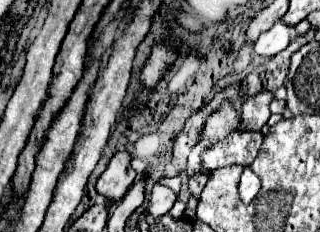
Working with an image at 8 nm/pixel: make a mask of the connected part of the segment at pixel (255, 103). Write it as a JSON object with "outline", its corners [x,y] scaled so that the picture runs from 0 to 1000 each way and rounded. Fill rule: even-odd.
{"outline":[[[825,388],[794,414],[769,414],[756,448],[763,543],[775,543],[781,560],[813,560],[844,509],[844,474],[838,474],[844,431],[850,431],[850,397],[825,397]]]}

